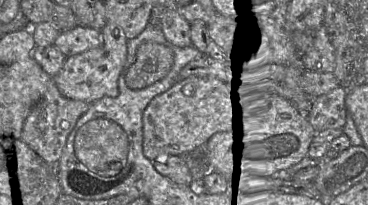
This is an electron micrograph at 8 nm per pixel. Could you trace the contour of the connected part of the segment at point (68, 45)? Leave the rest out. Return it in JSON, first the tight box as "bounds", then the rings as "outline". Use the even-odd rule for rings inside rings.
{"bounds":[53,26,101,57],"outline":[[[77,26],[61,32],[53,46],[59,49],[66,57],[71,57],[97,48],[101,42],[101,30]]]}

